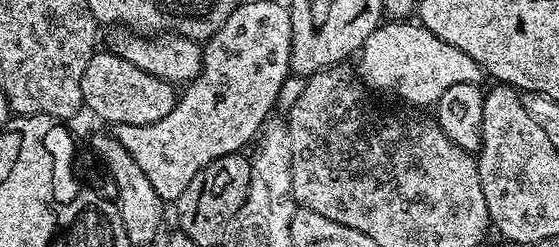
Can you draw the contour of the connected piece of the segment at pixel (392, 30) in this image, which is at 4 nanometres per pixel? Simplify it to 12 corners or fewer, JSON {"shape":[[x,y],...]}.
{"shape":[[386,20],[357,77],[411,107],[484,72],[420,24]]}

